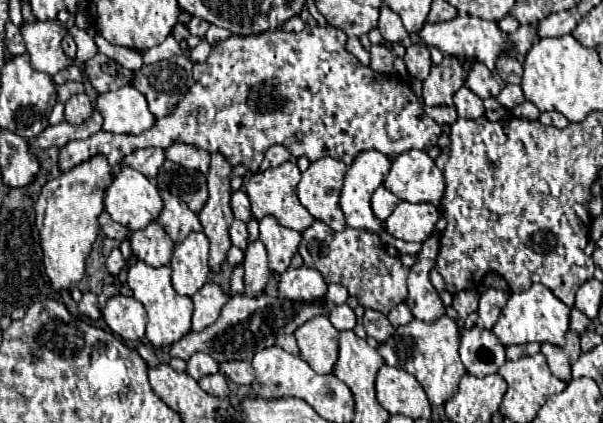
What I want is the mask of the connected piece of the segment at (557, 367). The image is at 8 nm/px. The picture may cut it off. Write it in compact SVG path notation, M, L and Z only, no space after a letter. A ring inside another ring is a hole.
M567 331L563 347L557 347L557 345L551 345L551 343L543 343L541 345L541 353L547 357L551 373L555 377L559 377L561 381L569 383L571 381L571 363L575 363L575 359L579 359L579 355L581 355L579 335L575 331Z

